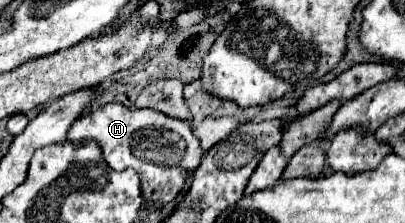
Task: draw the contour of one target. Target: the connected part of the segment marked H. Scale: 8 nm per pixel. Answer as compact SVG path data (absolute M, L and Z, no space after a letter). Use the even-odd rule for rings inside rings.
M108 102L76 120L68 130L68 142L94 140L110 168L134 168L142 182L142 198L146 202L168 204L184 186L182 170L196 168L204 150L192 128L184 120L170 118L150 108L128 108L120 102Z

